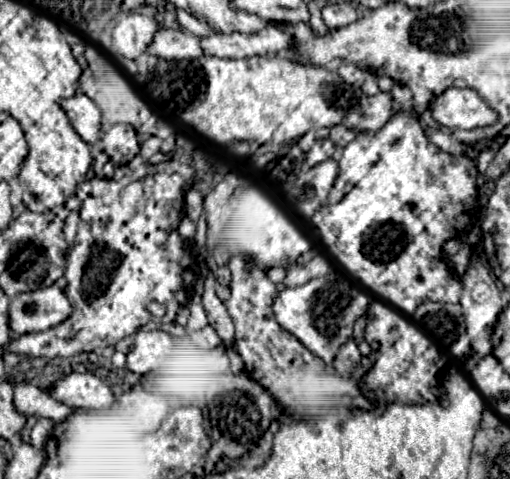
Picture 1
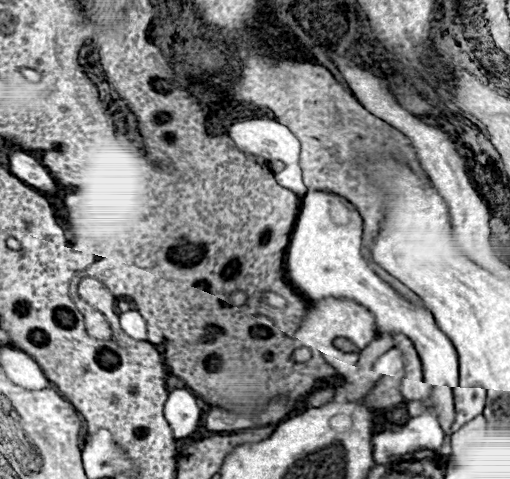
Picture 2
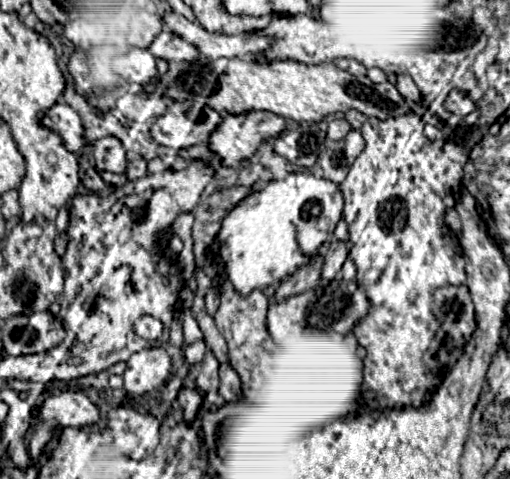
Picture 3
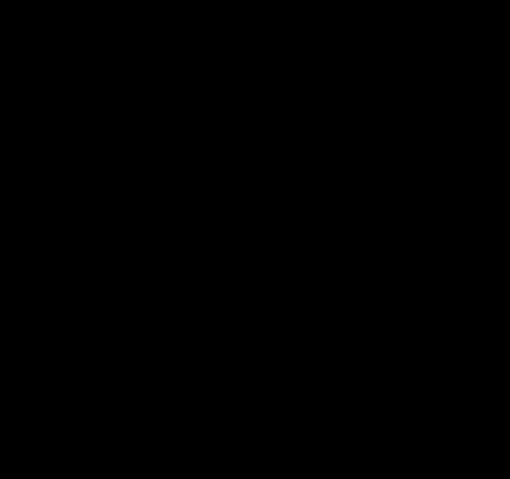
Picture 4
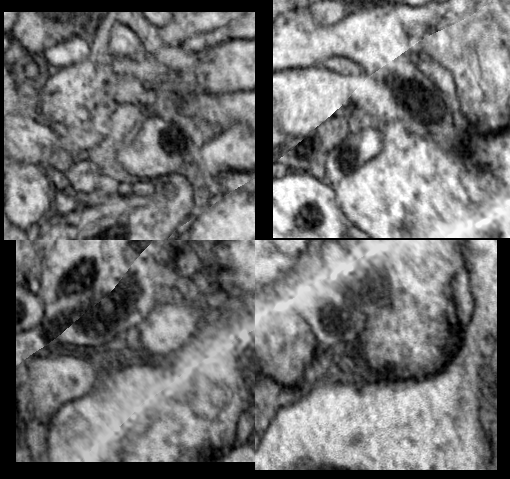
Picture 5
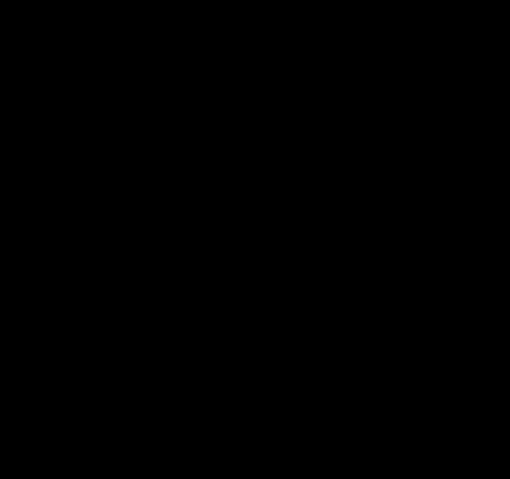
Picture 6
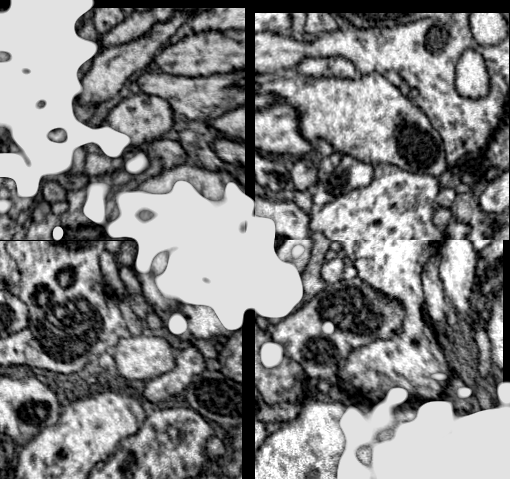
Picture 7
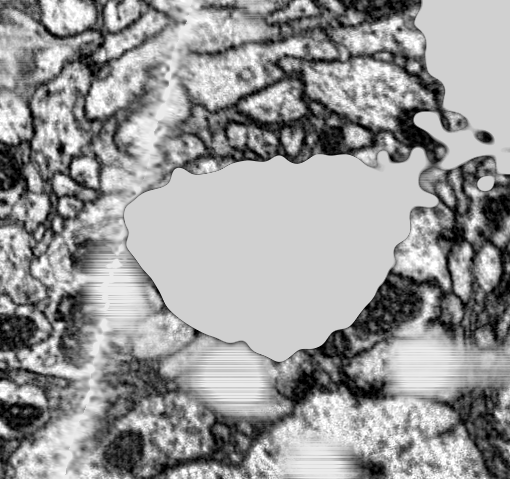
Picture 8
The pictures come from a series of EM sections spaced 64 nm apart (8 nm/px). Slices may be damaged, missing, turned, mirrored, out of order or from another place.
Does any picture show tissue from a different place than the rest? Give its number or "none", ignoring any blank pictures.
2

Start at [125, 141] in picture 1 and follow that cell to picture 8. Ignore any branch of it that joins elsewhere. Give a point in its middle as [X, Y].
[84, 170]

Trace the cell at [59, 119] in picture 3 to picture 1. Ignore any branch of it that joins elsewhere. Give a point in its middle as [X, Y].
[85, 114]

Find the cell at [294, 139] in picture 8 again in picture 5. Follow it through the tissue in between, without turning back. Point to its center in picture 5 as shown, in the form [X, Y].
[337, 128]

